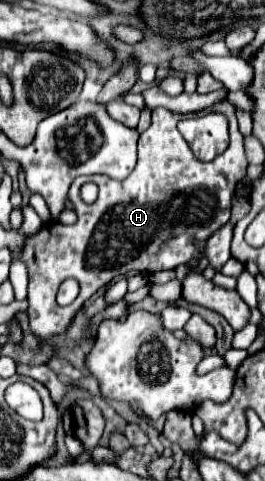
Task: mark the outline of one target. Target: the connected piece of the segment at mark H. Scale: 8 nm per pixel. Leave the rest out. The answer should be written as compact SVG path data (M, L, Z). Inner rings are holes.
M218 103L214 109L220 109L230 125L230 145L214 161L206 163L196 159L178 131L180 119L198 117L206 111L182 115L158 107L152 111L152 125L138 139L138 163L126 179L118 181L108 175L82 175L74 179L68 197L78 215L76 223L64 225L50 221L36 233L24 237L16 257L28 267L30 331L40 341L66 333L84 301L114 277L132 271L150 275L202 259L202 251L196 243L206 241L230 219L230 195L234 195L234 183L246 175L248 165L244 135L238 129L234 107L230 103ZM86 181L94 181L100 189L92 205L82 203L78 197L80 185ZM186 235L196 241L186 241ZM70 277L80 283L80 293L74 303L60 307L56 293L60 283Z

